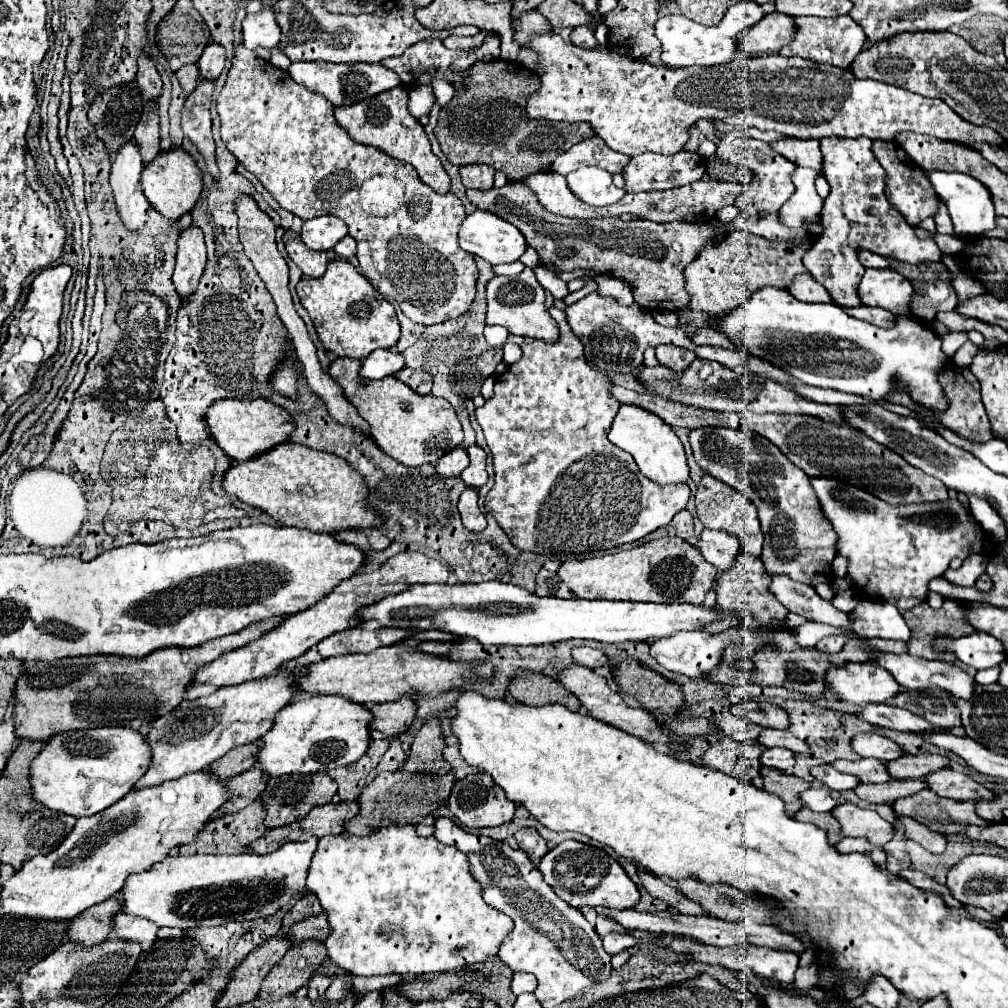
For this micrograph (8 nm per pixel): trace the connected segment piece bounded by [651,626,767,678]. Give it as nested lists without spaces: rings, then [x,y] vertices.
[[[731,626],[727,630],[721,630],[721,632],[715,632],[715,634],[709,634],[709,632],[703,632],[703,630],[697,630],[697,632],[679,632],[675,636],[667,636],[667,638],[659,638],[651,644],[651,656],[657,658],[657,662],[661,666],[665,666],[667,670],[675,672],[675,674],[685,674],[685,676],[705,676],[709,672],[713,672],[719,662],[721,662],[721,654],[731,646],[731,644],[741,644],[741,642],[747,642],[747,638],[753,636],[761,642],[767,642],[763,638],[761,632],[747,632],[747,628],[741,628],[741,626]]]

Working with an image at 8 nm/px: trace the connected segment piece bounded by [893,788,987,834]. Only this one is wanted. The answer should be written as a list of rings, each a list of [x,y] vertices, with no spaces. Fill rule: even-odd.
[[[929,788],[909,798],[899,798],[893,802],[893,812],[915,818],[939,834],[963,832],[969,824],[987,826],[987,822],[975,814],[975,802],[953,802],[951,798],[937,796]]]

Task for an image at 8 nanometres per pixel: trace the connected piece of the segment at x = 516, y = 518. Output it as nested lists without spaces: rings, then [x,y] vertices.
[[[551,308],[549,314],[553,316],[553,320],[557,322],[559,330],[561,330],[561,338],[553,344],[549,342],[541,342],[541,340],[533,340],[529,344],[521,344],[523,350],[523,358],[517,364],[511,364],[503,374],[497,376],[495,380],[495,394],[491,400],[487,400],[481,408],[475,410],[477,422],[483,428],[487,446],[493,454],[493,468],[495,468],[495,486],[489,490],[487,498],[485,498],[485,508],[487,512],[499,522],[499,526],[505,530],[505,534],[509,536],[509,540],[513,542],[513,546],[517,546],[519,550],[527,550],[527,552],[535,552],[535,554],[585,554],[585,552],[597,552],[597,550],[607,550],[619,544],[627,544],[627,542],[635,542],[643,536],[647,536],[649,532],[657,530],[659,526],[665,526],[671,522],[671,518],[683,510],[687,506],[689,500],[689,488],[685,484],[679,486],[661,486],[651,482],[649,478],[645,478],[641,474],[641,470],[637,468],[637,464],[633,462],[631,454],[623,452],[621,448],[613,446],[607,438],[611,422],[619,410],[619,402],[615,398],[609,396],[609,378],[603,372],[595,372],[593,368],[587,366],[585,358],[583,358],[583,346],[581,342],[575,338],[575,334],[571,334],[569,324],[563,316],[563,310]]]

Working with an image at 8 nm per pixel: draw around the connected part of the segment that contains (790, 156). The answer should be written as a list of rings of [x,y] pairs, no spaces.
[[[787,138],[779,142],[771,142],[771,148],[785,156],[795,166],[807,166],[821,172],[821,148],[819,140],[799,140]]]

